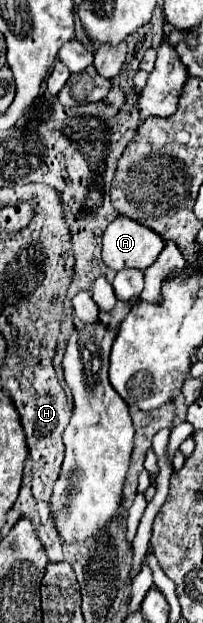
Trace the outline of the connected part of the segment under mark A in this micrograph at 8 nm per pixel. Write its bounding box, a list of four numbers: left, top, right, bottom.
[101,217,165,271]

